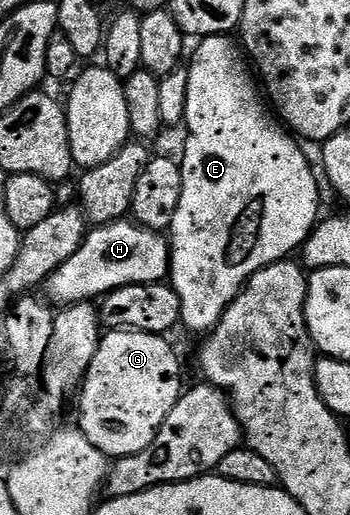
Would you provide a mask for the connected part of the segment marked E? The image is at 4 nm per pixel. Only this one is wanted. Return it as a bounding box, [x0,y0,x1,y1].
[167,34,322,334]

